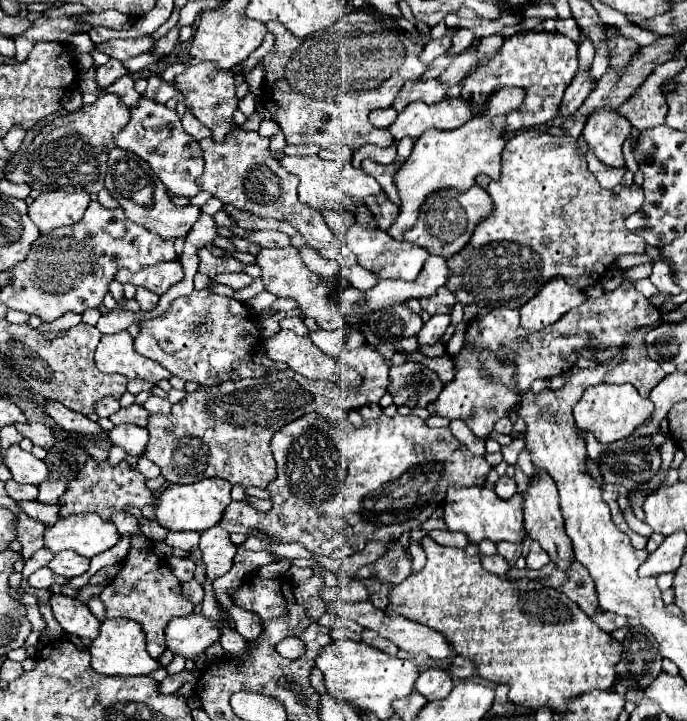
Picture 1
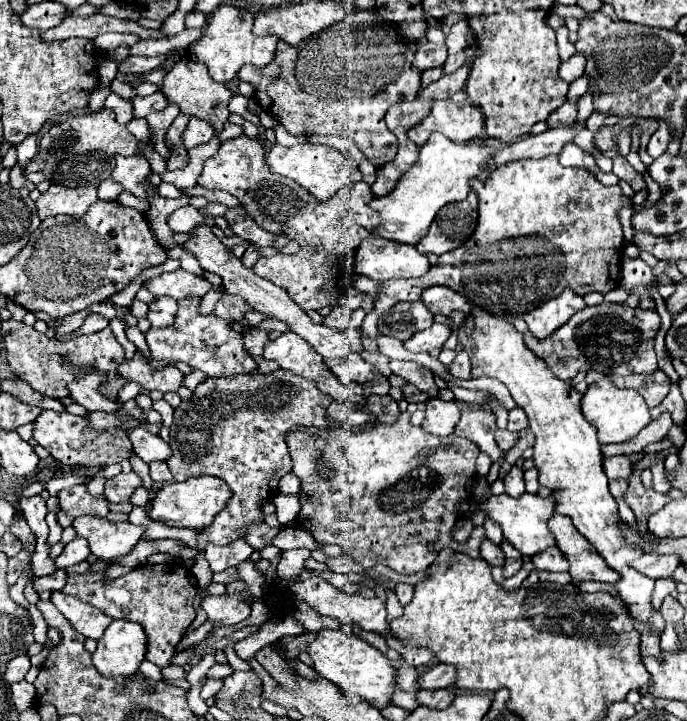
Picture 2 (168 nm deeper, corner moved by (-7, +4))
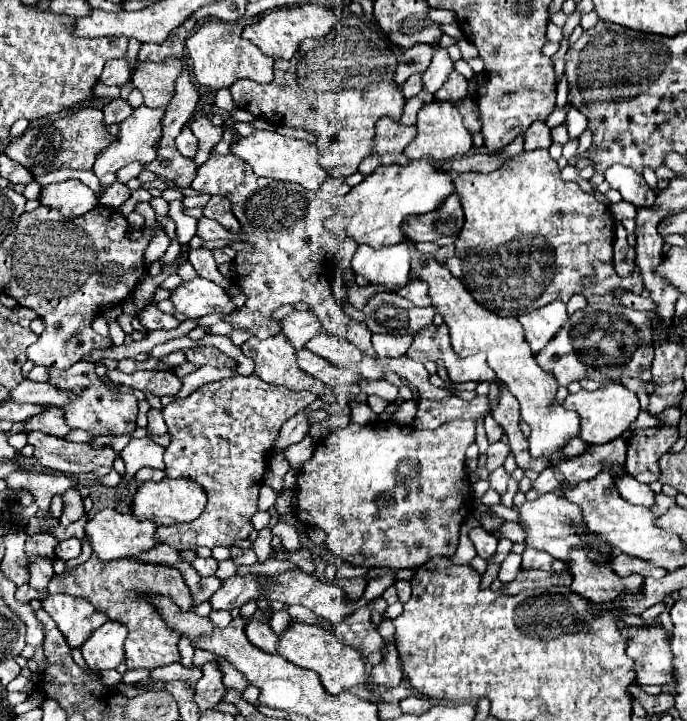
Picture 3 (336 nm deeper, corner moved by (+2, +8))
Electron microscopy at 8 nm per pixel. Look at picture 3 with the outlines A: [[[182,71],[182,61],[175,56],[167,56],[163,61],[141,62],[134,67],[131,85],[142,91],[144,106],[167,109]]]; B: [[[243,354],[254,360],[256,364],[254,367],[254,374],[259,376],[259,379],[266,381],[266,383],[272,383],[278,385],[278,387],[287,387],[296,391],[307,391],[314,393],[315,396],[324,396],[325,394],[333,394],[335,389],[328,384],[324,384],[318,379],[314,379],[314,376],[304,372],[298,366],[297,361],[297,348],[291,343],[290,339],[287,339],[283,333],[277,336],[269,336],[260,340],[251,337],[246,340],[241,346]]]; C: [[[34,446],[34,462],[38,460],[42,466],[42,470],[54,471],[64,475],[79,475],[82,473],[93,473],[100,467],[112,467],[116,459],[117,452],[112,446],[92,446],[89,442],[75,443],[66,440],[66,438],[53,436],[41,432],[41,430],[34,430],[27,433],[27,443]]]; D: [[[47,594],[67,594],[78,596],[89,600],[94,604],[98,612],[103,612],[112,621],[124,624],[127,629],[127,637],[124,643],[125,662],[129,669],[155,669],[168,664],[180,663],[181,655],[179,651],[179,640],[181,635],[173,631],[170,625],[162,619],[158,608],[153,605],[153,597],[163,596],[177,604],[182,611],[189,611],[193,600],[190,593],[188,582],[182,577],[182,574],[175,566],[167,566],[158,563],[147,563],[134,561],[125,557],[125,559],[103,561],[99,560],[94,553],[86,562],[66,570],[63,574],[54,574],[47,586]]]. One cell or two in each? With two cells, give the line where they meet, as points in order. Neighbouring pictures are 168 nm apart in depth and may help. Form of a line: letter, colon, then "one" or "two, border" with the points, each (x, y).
A: one
B: one
C: one
D: one

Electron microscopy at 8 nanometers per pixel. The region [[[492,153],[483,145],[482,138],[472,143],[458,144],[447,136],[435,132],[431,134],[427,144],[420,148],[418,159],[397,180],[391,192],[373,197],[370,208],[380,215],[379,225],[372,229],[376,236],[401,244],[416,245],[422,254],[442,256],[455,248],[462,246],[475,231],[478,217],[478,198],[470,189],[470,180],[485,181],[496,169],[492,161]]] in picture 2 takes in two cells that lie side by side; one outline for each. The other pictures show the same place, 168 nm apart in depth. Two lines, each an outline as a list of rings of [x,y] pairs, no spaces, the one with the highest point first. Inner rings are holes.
[[[435,132],[420,148],[418,159],[397,180],[391,192],[373,197],[370,208],[380,215],[379,225],[372,229],[376,236],[401,244],[416,245],[425,236],[439,209],[446,204],[462,202],[470,192],[470,180],[485,181],[496,169],[492,153],[483,145],[482,138],[472,143],[458,144]]]
[[[470,190],[462,202],[449,203],[439,209],[429,231],[416,244],[422,254],[442,256],[462,246],[475,231],[478,198]]]

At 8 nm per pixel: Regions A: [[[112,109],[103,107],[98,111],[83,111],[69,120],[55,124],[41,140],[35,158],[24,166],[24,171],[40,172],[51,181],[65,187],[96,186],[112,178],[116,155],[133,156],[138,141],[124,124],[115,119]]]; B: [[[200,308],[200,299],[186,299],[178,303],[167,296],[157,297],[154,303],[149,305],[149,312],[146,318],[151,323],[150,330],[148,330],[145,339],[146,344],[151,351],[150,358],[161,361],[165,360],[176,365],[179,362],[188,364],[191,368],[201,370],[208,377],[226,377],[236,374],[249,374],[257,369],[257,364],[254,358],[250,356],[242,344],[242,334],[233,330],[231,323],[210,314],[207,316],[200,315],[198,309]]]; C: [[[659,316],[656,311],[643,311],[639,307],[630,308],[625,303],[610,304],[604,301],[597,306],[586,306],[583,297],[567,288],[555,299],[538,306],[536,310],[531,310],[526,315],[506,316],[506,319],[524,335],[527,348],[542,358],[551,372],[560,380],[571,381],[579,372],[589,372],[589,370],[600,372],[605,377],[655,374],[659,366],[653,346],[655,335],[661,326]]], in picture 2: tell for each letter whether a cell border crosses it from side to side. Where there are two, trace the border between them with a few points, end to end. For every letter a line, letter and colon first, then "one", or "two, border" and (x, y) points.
A: one
B: two, border (178, 303), (174, 321), (170, 326), (152, 328)
C: two, border (585, 307), (542, 339), (535, 338), (527, 330), (523, 315)

